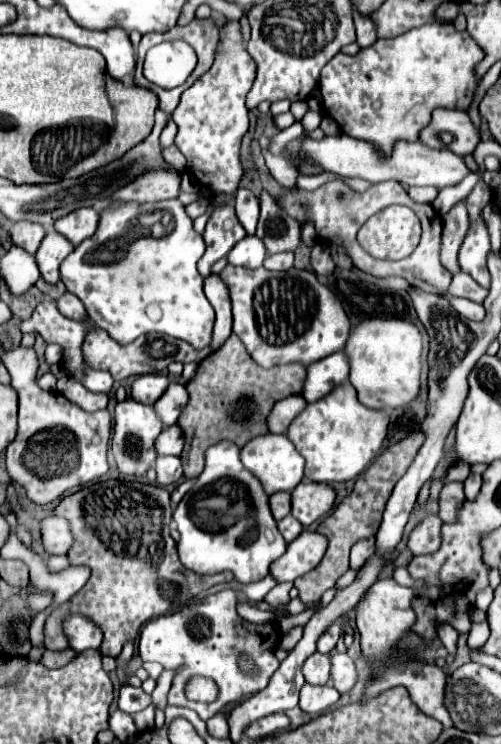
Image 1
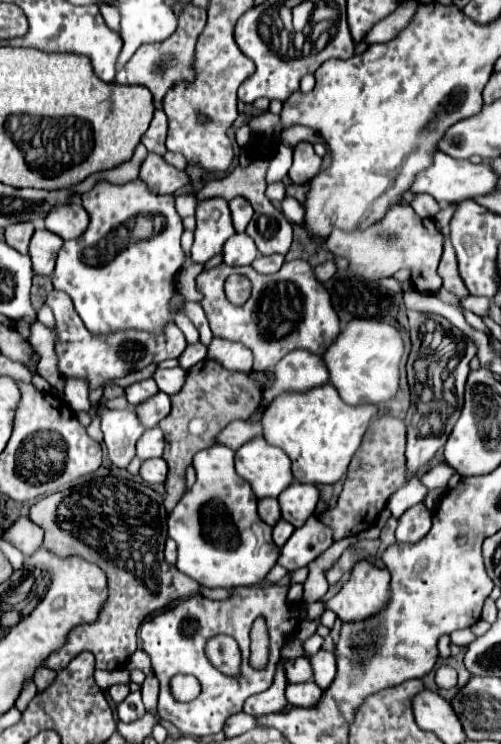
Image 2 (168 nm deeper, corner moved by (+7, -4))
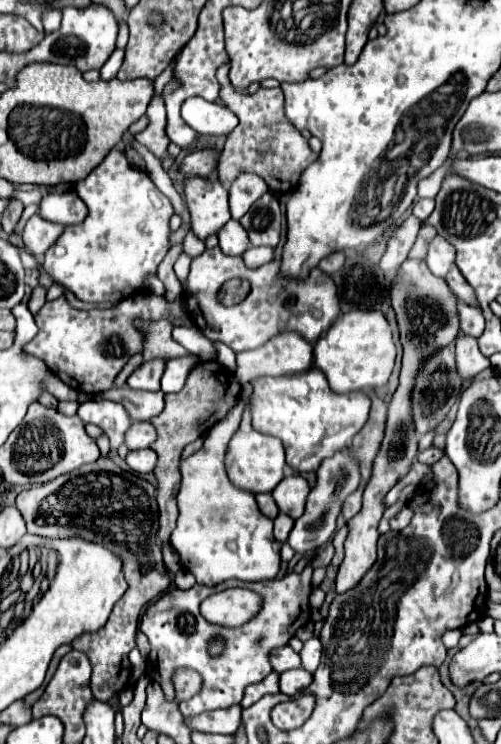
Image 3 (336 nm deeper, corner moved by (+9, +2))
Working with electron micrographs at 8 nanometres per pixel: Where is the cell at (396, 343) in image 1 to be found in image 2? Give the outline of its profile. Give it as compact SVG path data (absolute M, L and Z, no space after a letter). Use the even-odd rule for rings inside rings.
M353 319L339 333L337 341L323 353L329 379L347 405L379 405L391 401L399 391L399 361L403 357L403 337L393 325L375 319Z

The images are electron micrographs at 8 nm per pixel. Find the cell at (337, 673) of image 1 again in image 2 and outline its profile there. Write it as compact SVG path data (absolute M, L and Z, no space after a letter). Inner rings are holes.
M321 649L321 651L311 659L311 665L313 665L313 679L315 679L315 683L317 683L323 691L329 689L329 685L333 683L335 675L337 675L335 655Z

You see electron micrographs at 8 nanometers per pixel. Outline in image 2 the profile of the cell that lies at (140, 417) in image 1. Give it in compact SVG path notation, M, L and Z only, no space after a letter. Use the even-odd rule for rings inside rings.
M133 407L127 409L109 409L101 413L101 431L103 441L109 451L109 459L115 467L125 469L135 457L135 443L143 435L145 427L141 425Z

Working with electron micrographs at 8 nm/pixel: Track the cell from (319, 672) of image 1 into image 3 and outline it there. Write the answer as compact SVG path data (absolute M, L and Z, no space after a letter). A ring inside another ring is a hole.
M289 645L287 647L279 647L279 649L271 651L271 667L277 673L289 671L289 669L297 669L297 667L301 667L301 657Z

